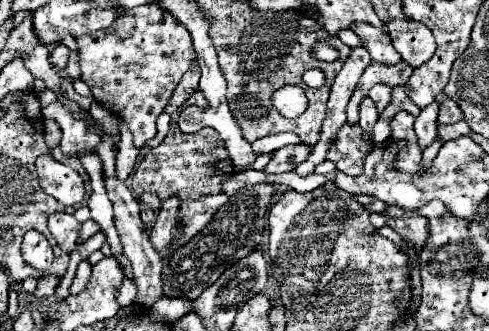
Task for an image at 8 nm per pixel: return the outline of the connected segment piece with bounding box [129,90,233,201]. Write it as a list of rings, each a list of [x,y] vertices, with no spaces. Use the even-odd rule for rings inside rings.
[[[200,90],[194,92],[186,103],[171,115],[171,129],[167,137],[161,141],[161,145],[149,149],[143,155],[143,159],[137,161],[135,173],[131,173],[131,179],[129,179],[135,195],[153,191],[157,193],[159,199],[177,195],[181,201],[185,201],[207,193],[219,193],[223,183],[233,175],[233,163],[229,161],[229,153],[213,128],[205,127],[197,133],[185,134],[177,127],[179,115],[185,107],[189,105],[204,109],[209,107],[208,101]]]

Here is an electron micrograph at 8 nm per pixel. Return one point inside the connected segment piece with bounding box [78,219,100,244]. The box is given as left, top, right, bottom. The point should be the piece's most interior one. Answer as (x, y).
(89, 228)

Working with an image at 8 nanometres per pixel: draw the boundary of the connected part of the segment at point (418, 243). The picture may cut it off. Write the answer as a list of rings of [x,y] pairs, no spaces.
[[[405,217],[405,219],[391,219],[387,221],[391,229],[395,229],[401,239],[417,249],[423,249],[429,239],[429,221],[425,217]]]

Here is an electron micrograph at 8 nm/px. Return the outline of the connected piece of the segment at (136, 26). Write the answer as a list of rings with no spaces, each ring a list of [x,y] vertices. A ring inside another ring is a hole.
[[[148,4],[123,12],[107,29],[77,37],[77,47],[81,81],[89,85],[97,103],[129,127],[135,149],[141,149],[155,137],[157,117],[195,61],[189,31],[168,11]]]

